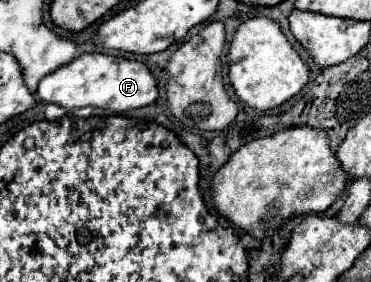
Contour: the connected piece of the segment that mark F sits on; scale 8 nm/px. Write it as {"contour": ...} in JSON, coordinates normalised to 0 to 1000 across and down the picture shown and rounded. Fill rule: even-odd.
{"contour":[[[221,191],[189,227],[119,270],[102,305],[102,340],[119,362],[167,376],[173,390],[259,376],[302,397],[340,397],[410,369],[426,340],[426,298],[399,234],[372,213],[296,191]]]}

